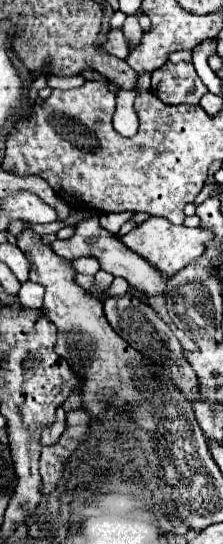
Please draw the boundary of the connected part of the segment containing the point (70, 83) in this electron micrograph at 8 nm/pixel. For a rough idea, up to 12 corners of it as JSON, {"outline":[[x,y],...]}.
{"outline":[[48,75],[48,87],[74,89],[84,85],[82,75]]}

